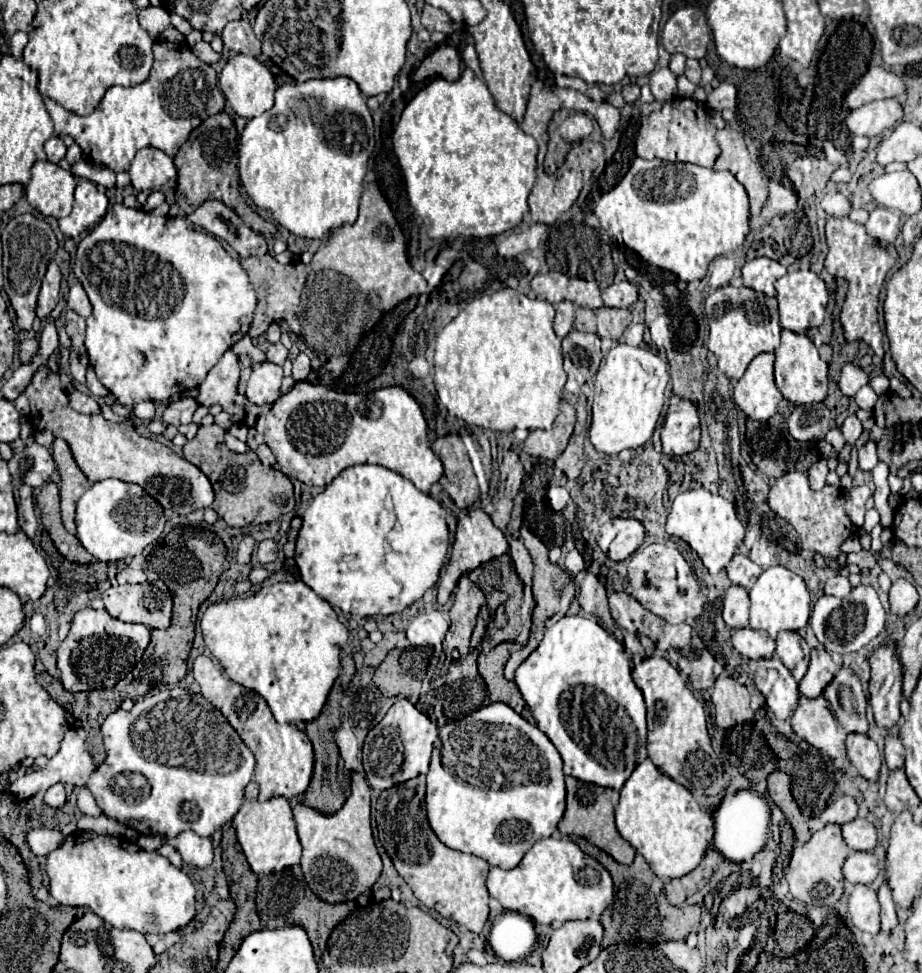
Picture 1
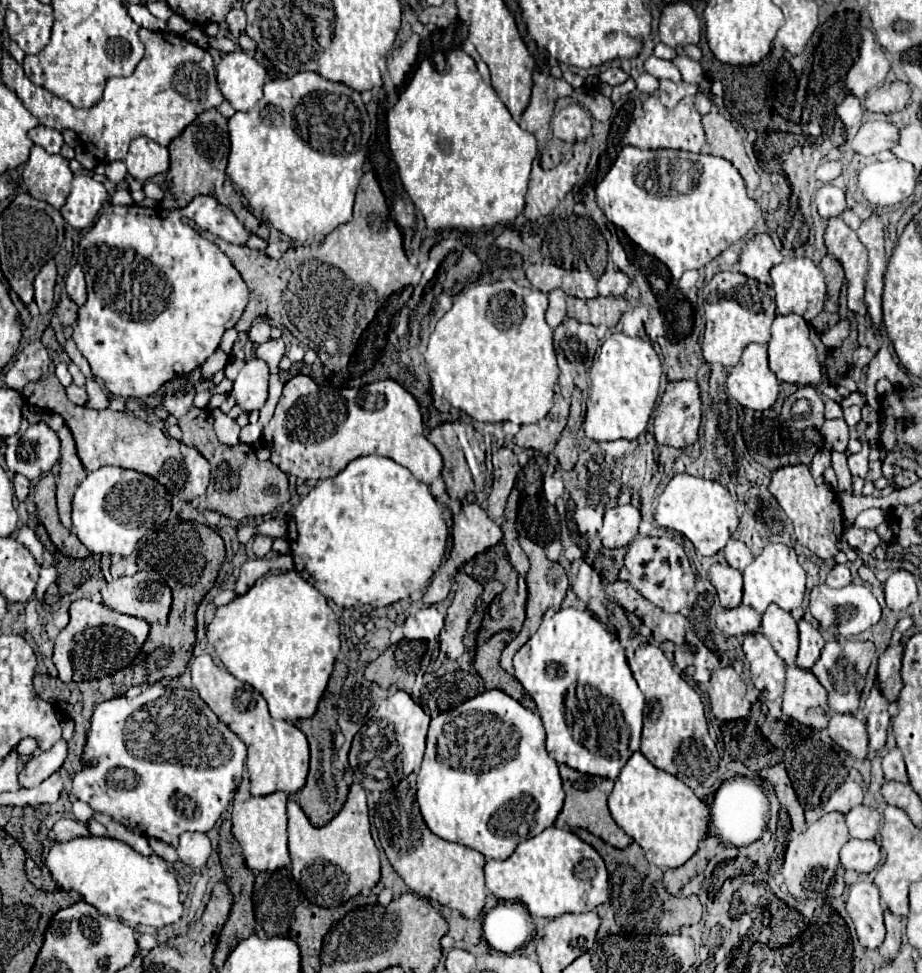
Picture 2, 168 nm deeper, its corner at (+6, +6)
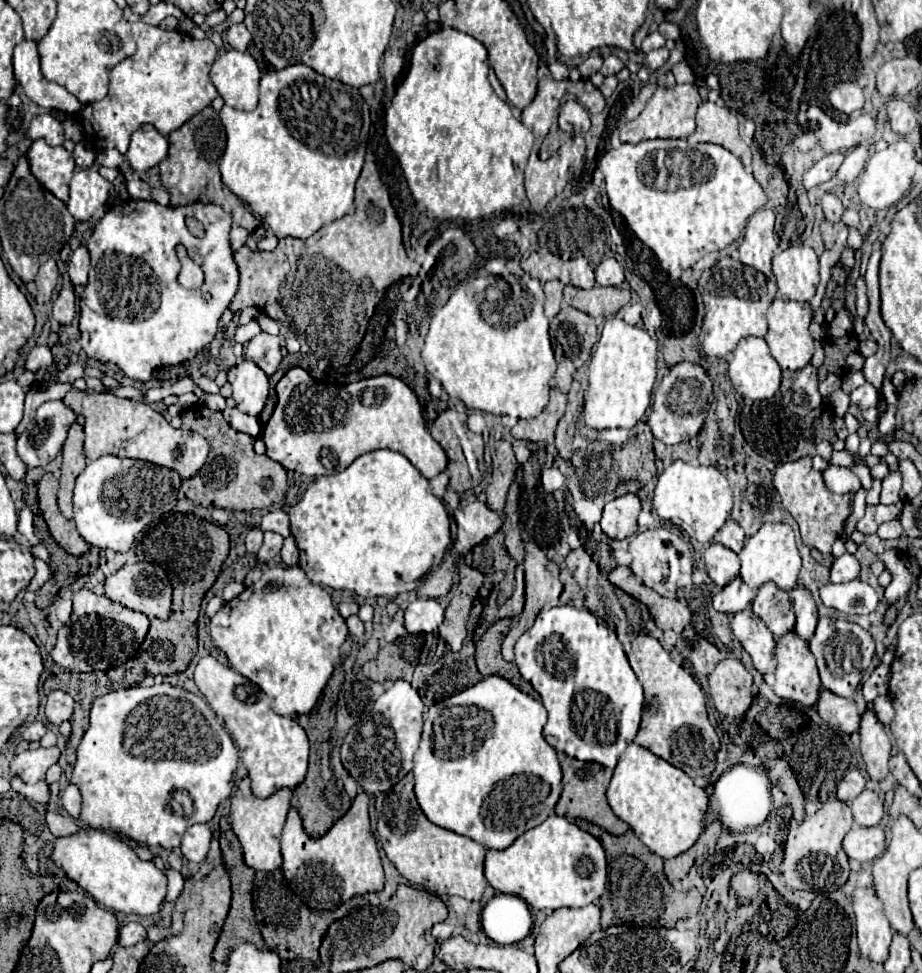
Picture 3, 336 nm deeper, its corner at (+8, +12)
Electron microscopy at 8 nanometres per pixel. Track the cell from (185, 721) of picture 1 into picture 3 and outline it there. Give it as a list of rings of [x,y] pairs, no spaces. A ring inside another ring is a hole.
[[[154,684],[150,688],[134,686],[134,688],[124,688],[116,692],[108,692],[100,698],[94,700],[92,710],[90,710],[90,728],[86,730],[78,750],[76,750],[76,766],[72,770],[72,782],[80,788],[82,792],[82,812],[80,812],[80,822],[88,824],[90,828],[104,830],[104,832],[118,832],[122,836],[128,836],[136,840],[138,844],[146,846],[160,846],[166,850],[174,850],[180,846],[182,834],[186,828],[190,828],[196,822],[210,822],[218,804],[230,798],[232,786],[234,786],[234,772],[238,768],[238,748],[234,746],[232,736],[224,730],[224,726],[216,720],[214,710],[208,706],[208,702],[202,696],[196,696],[188,690],[170,686],[170,684]]]

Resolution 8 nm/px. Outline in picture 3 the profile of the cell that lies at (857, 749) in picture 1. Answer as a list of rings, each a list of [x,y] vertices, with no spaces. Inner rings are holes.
[[[820,690],[816,708],[826,724],[840,728],[842,732],[852,734],[860,728],[860,714],[856,710],[856,702],[850,698],[842,698],[828,690]]]

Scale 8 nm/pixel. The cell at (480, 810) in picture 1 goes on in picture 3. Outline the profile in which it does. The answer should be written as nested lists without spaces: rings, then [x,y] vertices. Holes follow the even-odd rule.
[[[488,676],[484,680],[480,680],[478,684],[442,700],[442,702],[436,702],[428,708],[428,720],[432,724],[432,742],[420,742],[420,748],[414,756],[414,780],[416,780],[416,786],[414,786],[414,792],[416,792],[416,798],[418,798],[418,804],[422,808],[422,812],[426,814],[426,818],[430,822],[434,822],[436,826],[442,826],[446,830],[452,830],[456,834],[462,834],[462,836],[468,836],[472,838],[474,842],[480,842],[482,846],[486,848],[494,848],[494,850],[504,850],[508,848],[520,834],[524,834],[526,830],[542,824],[552,812],[554,812],[554,806],[560,798],[560,792],[562,792],[562,786],[560,786],[560,780],[562,780],[562,772],[560,772],[560,764],[558,764],[558,758],[556,758],[556,750],[544,740],[542,736],[542,728],[546,724],[546,708],[542,706],[540,700],[520,692],[514,684],[510,684],[506,678],[502,676]]]

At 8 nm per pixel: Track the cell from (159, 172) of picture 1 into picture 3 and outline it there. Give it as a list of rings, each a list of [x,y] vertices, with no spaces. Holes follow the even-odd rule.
[[[142,124],[130,140],[126,158],[134,170],[150,170],[168,156],[168,140],[152,126]]]

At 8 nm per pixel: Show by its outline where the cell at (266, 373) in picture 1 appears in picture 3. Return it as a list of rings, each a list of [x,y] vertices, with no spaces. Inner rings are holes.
[[[250,360],[238,362],[238,374],[232,382],[232,398],[236,400],[236,408],[250,416],[258,416],[264,408],[268,392],[268,376]]]

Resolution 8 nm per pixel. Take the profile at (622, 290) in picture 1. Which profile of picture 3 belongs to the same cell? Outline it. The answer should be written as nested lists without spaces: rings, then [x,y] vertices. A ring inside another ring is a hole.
[[[604,258],[594,272],[600,286],[620,286],[624,282],[624,268],[616,262],[616,258]]]

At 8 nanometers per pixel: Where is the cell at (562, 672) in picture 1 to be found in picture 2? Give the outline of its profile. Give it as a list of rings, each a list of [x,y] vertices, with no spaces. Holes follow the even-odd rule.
[[[576,608],[558,610],[552,618],[544,618],[538,632],[516,652],[514,676],[536,702],[548,736],[548,754],[558,764],[566,764],[578,772],[616,780],[630,758],[628,744],[586,744],[586,716],[594,720],[600,714],[606,714],[606,718],[608,714],[616,714],[616,718],[622,718],[622,724],[616,720],[618,728],[612,730],[624,730],[630,740],[624,712],[638,710],[622,710],[622,704],[632,704],[632,708],[642,704],[644,710],[644,694],[632,678],[618,638],[588,612]]]

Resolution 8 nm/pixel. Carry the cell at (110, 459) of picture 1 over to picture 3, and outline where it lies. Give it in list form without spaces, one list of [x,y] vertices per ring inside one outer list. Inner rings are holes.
[[[72,388],[64,400],[72,410],[86,418],[84,452],[88,460],[96,460],[104,454],[116,454],[120,458],[138,458],[172,468],[182,478],[194,476],[206,462],[206,438],[190,430],[172,428],[168,420],[160,412],[152,410],[146,402],[134,402],[128,398],[118,398],[114,394],[86,394],[76,388]]]

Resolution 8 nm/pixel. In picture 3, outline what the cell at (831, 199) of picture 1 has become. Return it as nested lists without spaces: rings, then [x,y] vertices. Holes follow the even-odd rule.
[[[824,194],[824,196],[822,196],[822,210],[824,210],[826,220],[832,222],[832,224],[840,222],[840,218],[842,218],[842,214],[844,214],[844,206],[842,206],[840,198],[834,196],[834,194]]]

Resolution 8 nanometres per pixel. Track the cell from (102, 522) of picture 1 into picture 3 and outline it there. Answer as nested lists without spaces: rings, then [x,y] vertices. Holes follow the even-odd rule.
[[[102,456],[86,464],[74,488],[74,522],[80,536],[98,548],[128,552],[136,534],[150,524],[154,514],[164,506],[176,504],[182,478],[176,470],[132,458]]]

